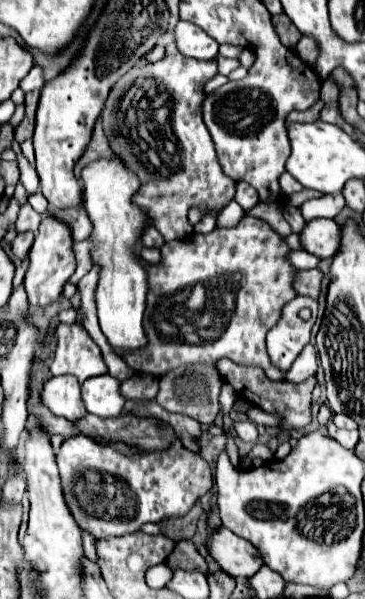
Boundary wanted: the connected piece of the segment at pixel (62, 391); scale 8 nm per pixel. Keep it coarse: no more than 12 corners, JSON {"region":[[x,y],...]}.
{"region":[[72,375],[50,377],[42,403],[68,421],[86,415],[80,383]]}

